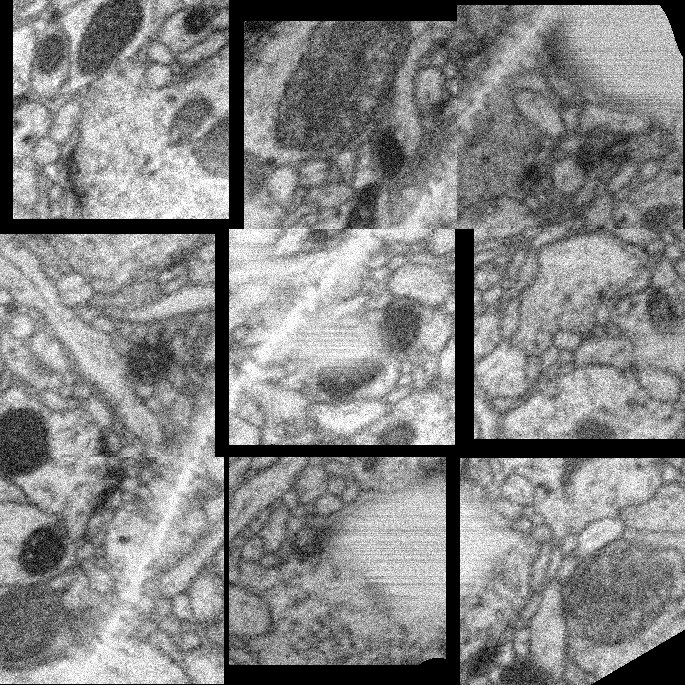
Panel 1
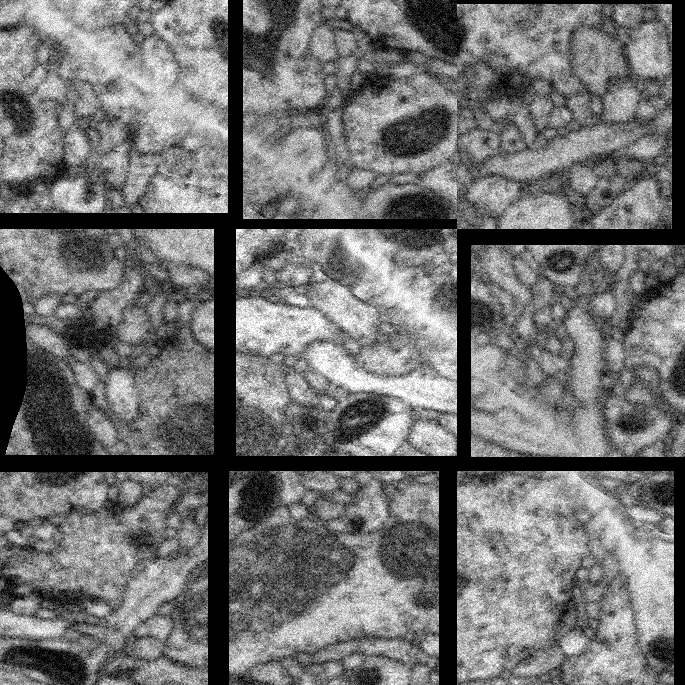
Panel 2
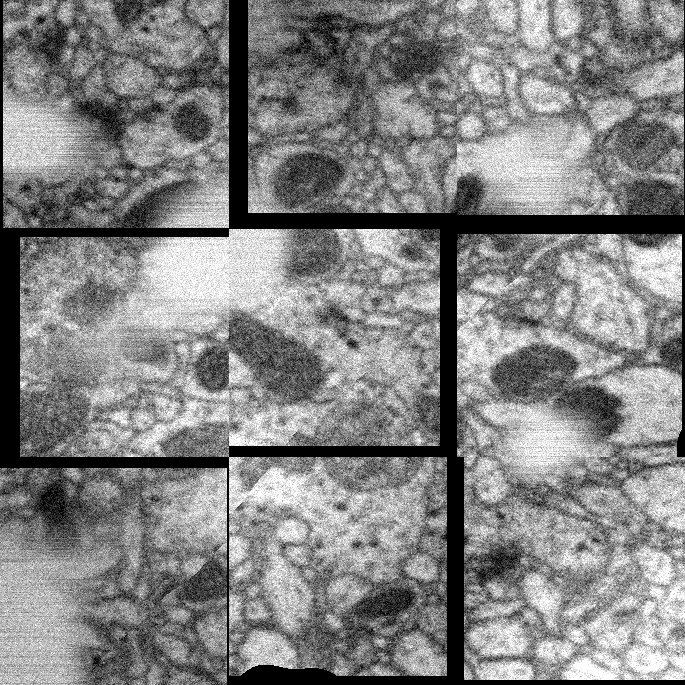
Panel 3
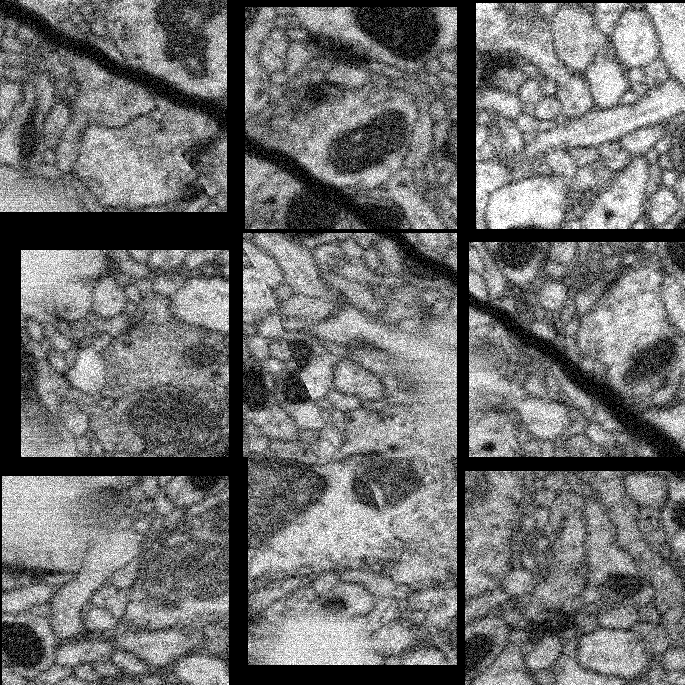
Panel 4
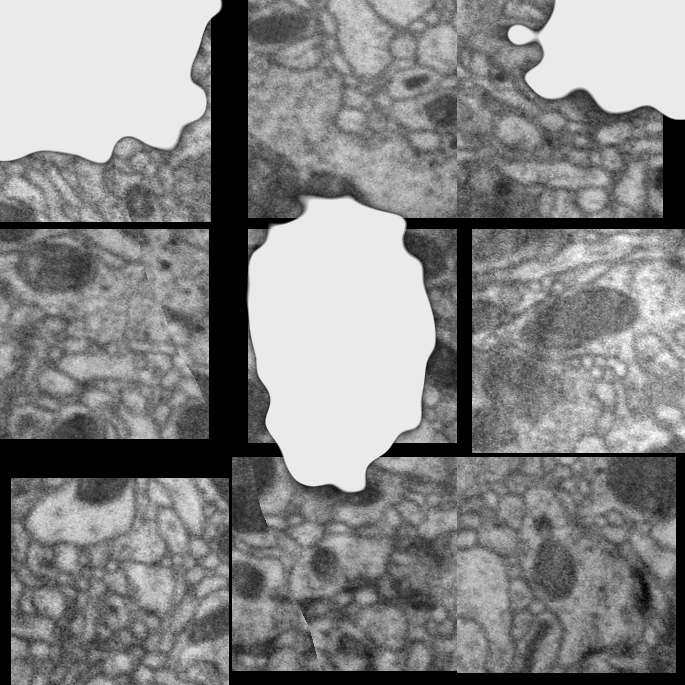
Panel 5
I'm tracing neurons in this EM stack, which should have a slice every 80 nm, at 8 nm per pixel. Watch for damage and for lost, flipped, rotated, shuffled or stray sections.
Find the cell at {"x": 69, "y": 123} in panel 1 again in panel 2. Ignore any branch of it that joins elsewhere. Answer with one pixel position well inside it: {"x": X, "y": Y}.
{"x": 533, "y": 668}

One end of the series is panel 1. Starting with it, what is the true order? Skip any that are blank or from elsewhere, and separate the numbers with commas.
1, 2, 4, 5, 3

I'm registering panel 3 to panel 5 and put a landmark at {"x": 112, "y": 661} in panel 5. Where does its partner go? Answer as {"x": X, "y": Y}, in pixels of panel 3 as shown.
{"x": 427, "y": 30}

